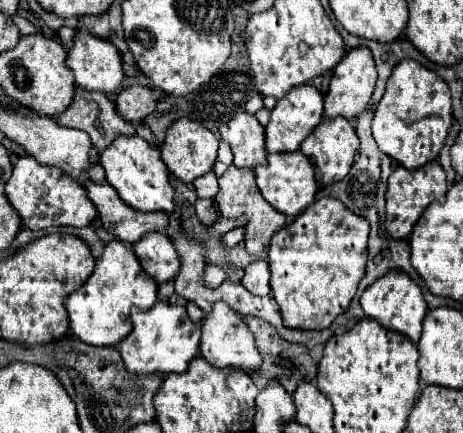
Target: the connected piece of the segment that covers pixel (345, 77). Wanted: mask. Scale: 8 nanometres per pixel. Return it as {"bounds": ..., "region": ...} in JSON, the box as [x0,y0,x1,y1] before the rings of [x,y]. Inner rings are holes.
{"bounds":[324,47,376,119],"region":[[[368,47],[350,49],[332,71],[328,93],[324,99],[326,117],[346,117],[346,119],[358,117],[366,109],[366,103],[370,101],[374,85],[376,85],[376,65],[374,65],[370,49]]]}

